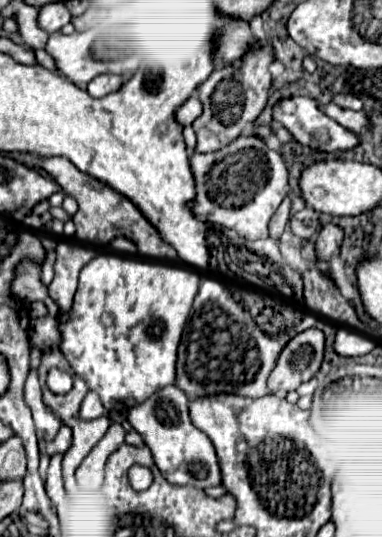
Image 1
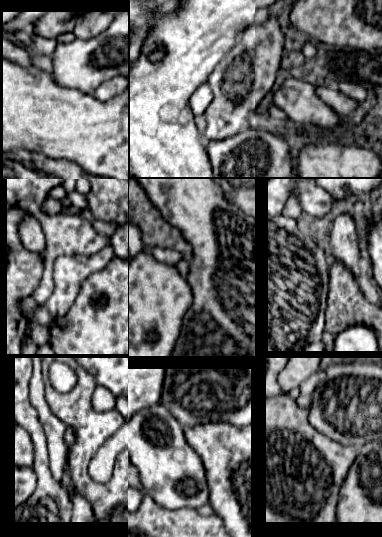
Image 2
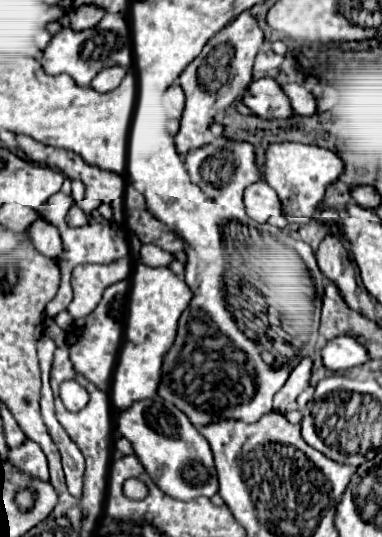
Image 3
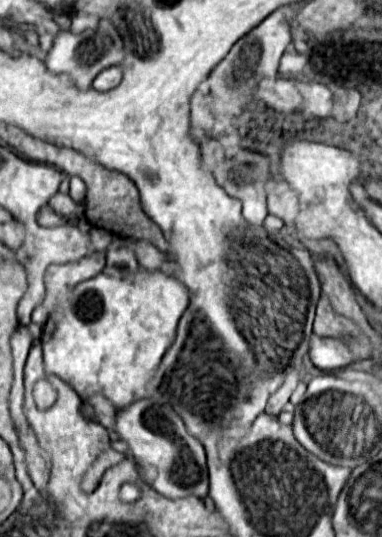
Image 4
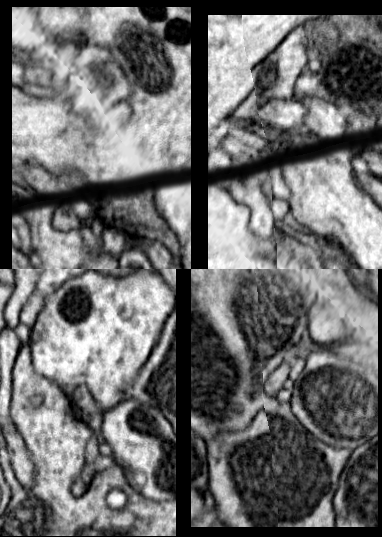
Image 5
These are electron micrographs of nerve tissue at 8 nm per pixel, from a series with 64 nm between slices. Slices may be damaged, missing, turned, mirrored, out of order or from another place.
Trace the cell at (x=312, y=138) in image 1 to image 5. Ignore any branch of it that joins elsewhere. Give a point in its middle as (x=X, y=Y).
(x=281, y=114)

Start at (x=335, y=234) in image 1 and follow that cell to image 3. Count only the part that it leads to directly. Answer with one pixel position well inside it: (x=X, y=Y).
(x=332, y=258)

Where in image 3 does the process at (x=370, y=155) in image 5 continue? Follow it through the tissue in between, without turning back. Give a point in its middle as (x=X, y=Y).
(x=368, y=198)

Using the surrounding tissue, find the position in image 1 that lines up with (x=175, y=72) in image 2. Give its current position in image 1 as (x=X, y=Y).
(x=169, y=85)

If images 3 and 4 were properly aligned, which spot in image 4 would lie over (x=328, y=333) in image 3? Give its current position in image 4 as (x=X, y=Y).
(x=321, y=333)

